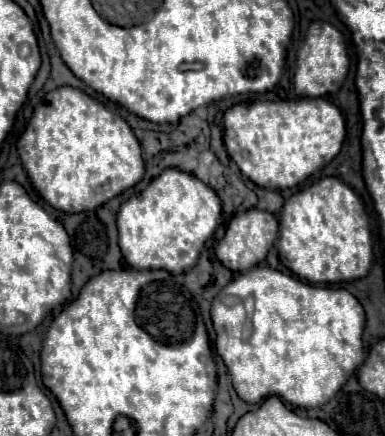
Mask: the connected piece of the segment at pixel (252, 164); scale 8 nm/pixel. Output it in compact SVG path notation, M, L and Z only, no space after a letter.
M300 98L300 100L280 100L280 102L250 102L236 104L224 114L224 146L230 158L236 162L240 172L250 178L256 186L268 190L284 190L304 182L312 172L326 166L344 142L346 128L340 110L324 98Z

